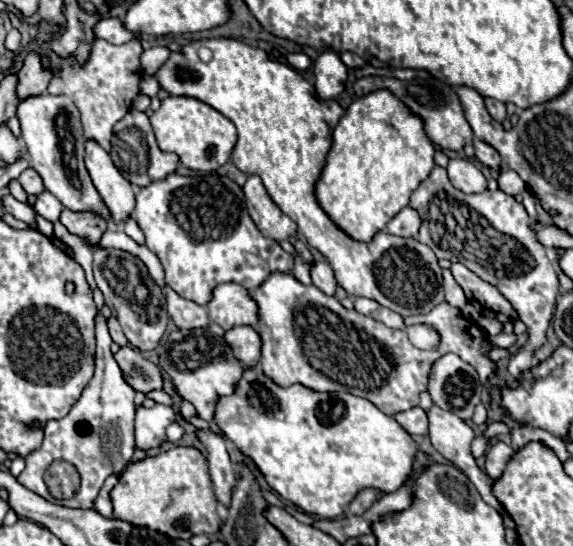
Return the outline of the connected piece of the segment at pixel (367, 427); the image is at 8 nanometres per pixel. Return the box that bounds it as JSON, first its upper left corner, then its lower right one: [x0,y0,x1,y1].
[216,368,416,518]

